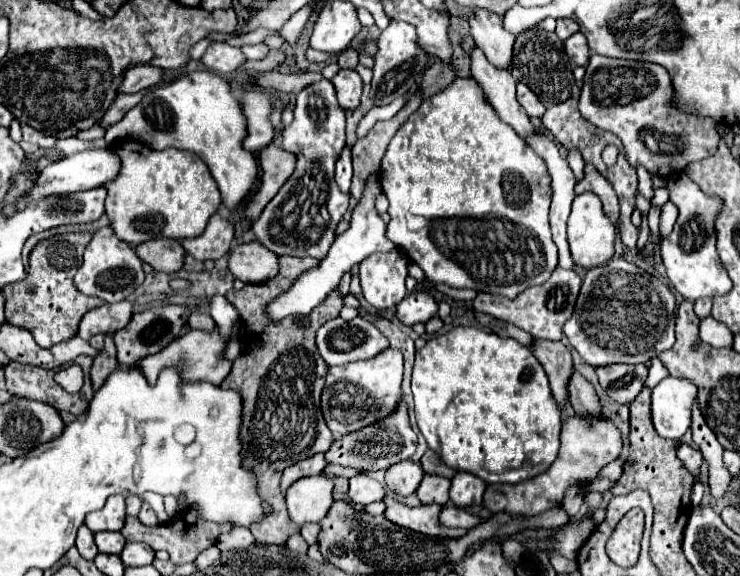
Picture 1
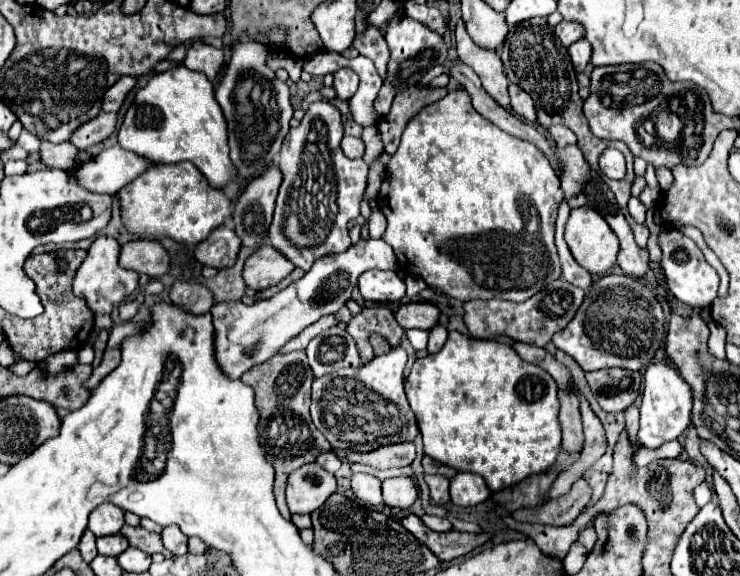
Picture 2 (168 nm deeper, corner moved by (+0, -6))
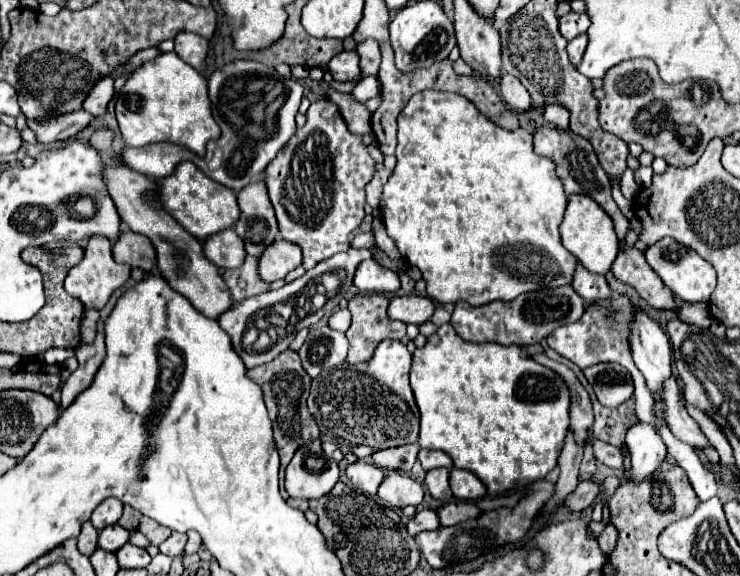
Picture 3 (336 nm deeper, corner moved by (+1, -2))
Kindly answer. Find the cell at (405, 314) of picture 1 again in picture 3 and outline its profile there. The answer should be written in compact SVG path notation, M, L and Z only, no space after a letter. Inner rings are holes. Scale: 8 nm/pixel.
M396 296L390 300L388 316L406 324L424 324L434 314L434 302L426 296Z

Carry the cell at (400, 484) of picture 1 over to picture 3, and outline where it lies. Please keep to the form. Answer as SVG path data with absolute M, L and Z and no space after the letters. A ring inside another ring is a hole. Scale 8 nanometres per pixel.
M390 472L378 488L378 498L392 508L418 506L424 498L424 488L420 482L416 482L408 474Z

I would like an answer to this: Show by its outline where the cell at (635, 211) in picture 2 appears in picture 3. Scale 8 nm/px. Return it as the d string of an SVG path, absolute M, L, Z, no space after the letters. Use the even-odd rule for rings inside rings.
M626 168L626 172L622 174L620 186L622 186L622 194L624 194L624 198L628 198L628 200L634 200L634 198L636 198L636 194L640 192L640 186L636 184L634 174L632 174L632 170L630 170L630 168Z

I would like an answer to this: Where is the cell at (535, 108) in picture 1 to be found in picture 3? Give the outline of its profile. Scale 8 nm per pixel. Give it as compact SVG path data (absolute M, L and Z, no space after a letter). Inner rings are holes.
M502 74L500 76L500 94L504 98L504 102L512 108L512 110L528 110L530 108L530 94L528 90L520 84L520 80L512 78L510 74Z

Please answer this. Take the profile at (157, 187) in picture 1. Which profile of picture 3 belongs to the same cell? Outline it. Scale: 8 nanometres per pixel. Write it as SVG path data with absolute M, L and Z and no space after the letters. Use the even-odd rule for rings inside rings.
M180 162L170 178L158 180L158 198L166 212L174 216L192 236L204 240L220 230L232 228L240 218L240 208L236 202L236 192L220 186L218 182L210 180L204 172L200 172L192 162Z

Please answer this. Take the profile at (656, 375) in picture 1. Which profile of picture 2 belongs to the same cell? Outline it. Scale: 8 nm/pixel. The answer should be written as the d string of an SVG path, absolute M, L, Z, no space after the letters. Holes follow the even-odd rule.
M631 405L627 410L625 410L625 429L629 434L631 442L633 442L633 447L635 449L639 448L637 442L637 432L639 430L639 409Z

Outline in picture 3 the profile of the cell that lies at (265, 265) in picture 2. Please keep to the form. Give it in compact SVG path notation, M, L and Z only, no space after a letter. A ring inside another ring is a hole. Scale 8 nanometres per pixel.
M276 240L272 246L266 248L266 252L260 258L258 274L266 282L274 282L284 278L290 270L298 268L302 264L302 250L294 242L288 240Z

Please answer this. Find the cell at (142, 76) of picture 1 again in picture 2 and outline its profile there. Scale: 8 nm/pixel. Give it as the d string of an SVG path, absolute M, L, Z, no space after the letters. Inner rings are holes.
M123 76L119 82L115 82L103 96L103 110L105 112L117 112L123 102L125 102L125 96L135 88L137 80L133 76Z

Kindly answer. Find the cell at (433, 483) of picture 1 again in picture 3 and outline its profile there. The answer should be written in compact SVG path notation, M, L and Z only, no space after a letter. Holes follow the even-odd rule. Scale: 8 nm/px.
M448 468L428 470L424 482L428 486L428 492L436 500L442 500L442 502L450 502L452 500L452 490L450 490L450 484L448 484L448 476L450 476L450 470Z

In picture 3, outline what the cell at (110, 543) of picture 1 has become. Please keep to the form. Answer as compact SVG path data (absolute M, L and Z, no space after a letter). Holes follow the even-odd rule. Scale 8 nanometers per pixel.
M112 524L112 526L108 526L108 528L104 528L104 530L100 532L98 546L100 546L102 550L116 552L118 548L122 548L122 546L128 542L128 538L130 538L130 532L128 532L128 530L124 530L124 528L118 526L118 524Z

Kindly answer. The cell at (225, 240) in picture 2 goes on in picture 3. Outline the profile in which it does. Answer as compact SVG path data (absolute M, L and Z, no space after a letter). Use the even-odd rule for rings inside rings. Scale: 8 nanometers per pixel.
M232 228L210 236L204 242L204 254L218 268L238 268L246 258L244 242L234 234Z

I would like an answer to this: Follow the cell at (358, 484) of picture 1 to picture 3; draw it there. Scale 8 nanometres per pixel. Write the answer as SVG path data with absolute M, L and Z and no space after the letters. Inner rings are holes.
M356 460L356 462L348 464L346 476L350 478L352 486L366 496L374 496L378 486L384 480L384 472L378 466L374 466L372 462L366 462L366 460Z

